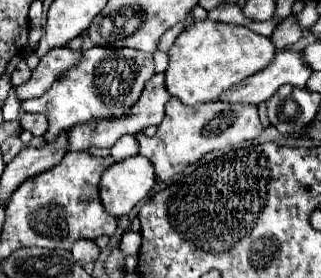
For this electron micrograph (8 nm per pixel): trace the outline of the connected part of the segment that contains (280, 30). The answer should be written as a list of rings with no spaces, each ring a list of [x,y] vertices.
[[[288,16],[280,26],[276,26],[276,30],[270,38],[278,50],[284,50],[286,46],[290,46],[302,38],[302,26],[298,24],[296,16]]]

